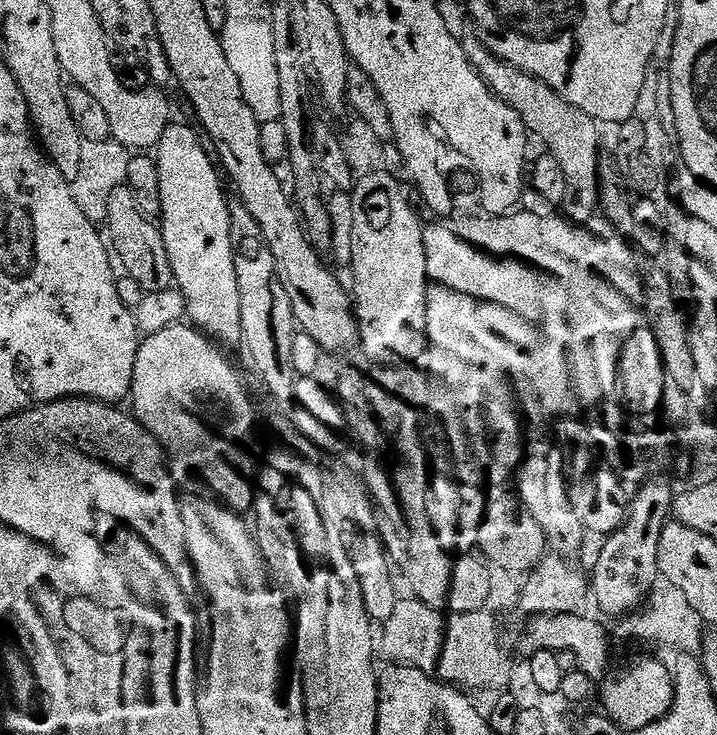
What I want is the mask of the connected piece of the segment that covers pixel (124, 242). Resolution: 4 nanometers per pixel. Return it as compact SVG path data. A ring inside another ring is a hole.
M127 186L116 188L114 194L108 196L106 207L108 207L108 232L112 235L110 248L119 267L121 264L124 267L121 269L127 276L134 278L134 282L138 282L138 286L142 286L146 294L173 287L170 254L166 254L164 233L153 221L147 220L142 210L138 210L138 202L134 202L132 191Z

